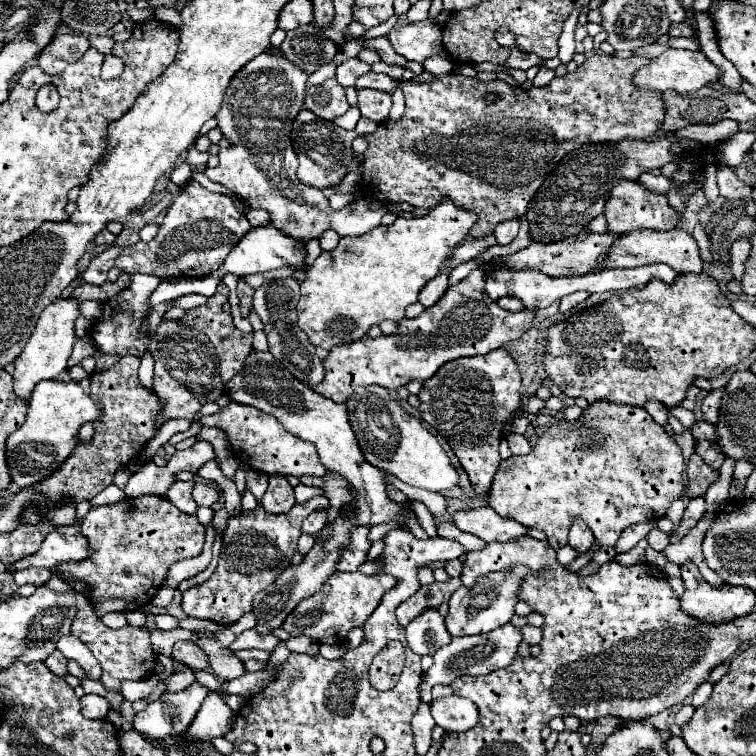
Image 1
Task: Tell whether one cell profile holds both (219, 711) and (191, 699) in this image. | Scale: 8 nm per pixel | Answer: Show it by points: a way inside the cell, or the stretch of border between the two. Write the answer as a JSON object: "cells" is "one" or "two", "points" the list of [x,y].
{"cells":"two","points":[[187,733],[192,721],[198,716],[200,707],[210,692]]}

